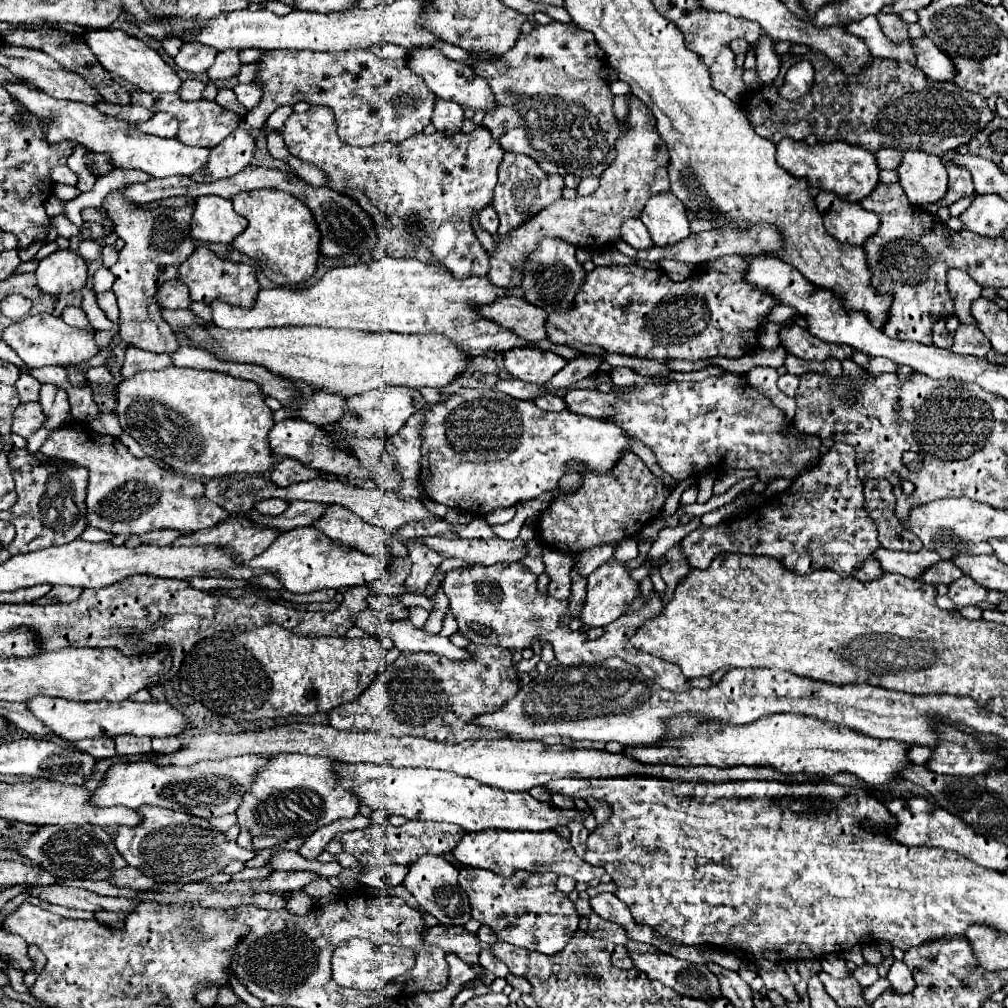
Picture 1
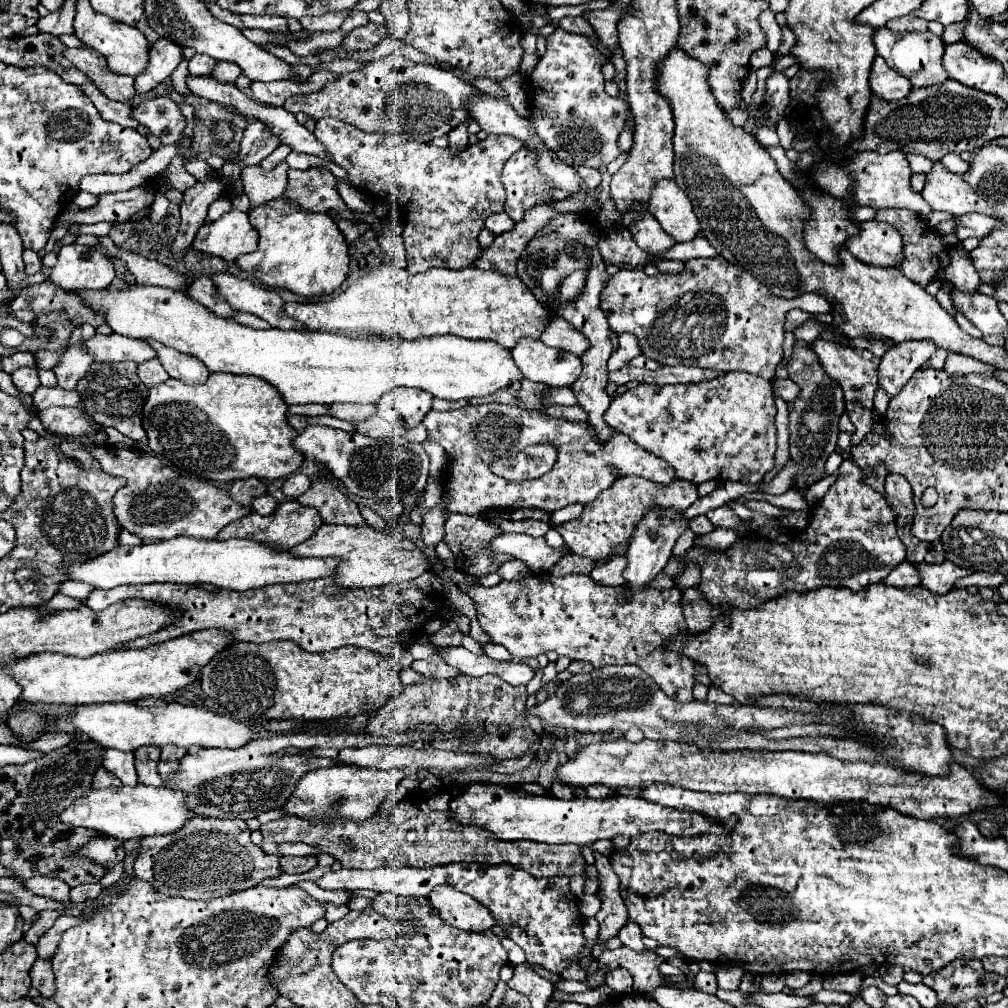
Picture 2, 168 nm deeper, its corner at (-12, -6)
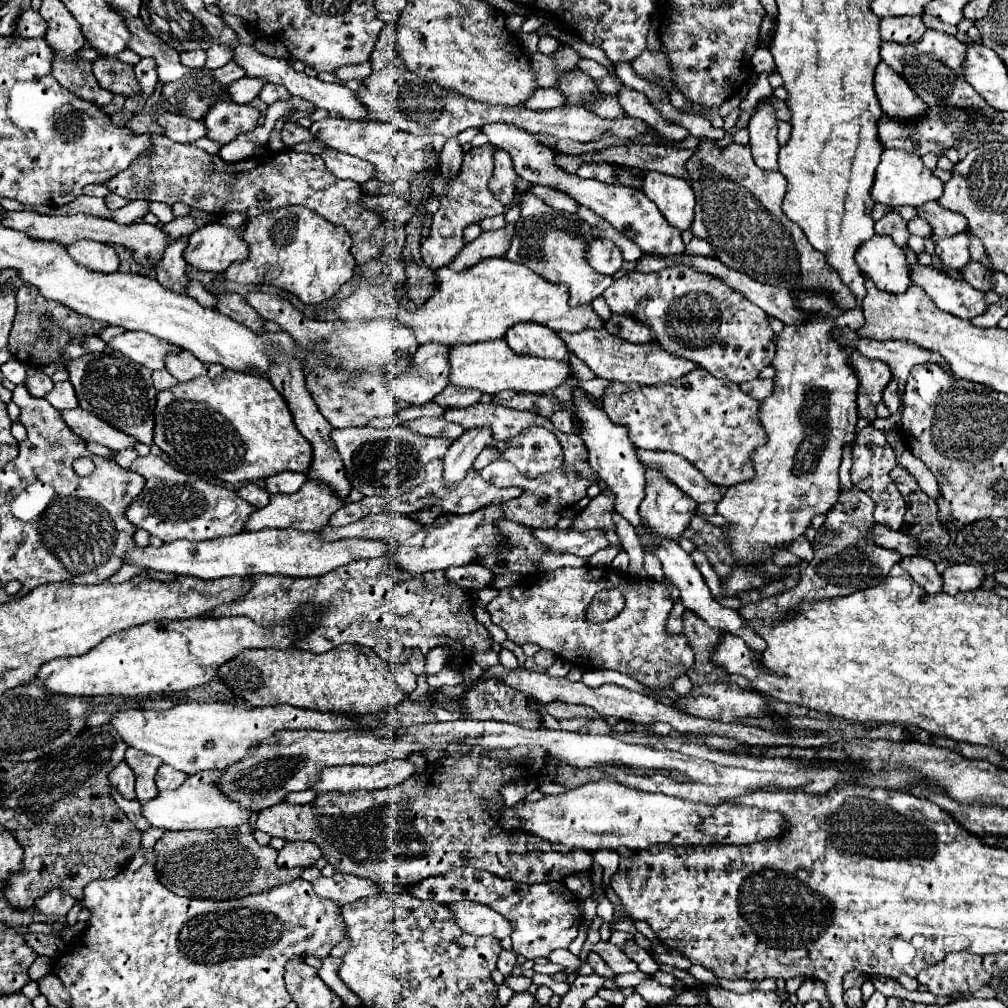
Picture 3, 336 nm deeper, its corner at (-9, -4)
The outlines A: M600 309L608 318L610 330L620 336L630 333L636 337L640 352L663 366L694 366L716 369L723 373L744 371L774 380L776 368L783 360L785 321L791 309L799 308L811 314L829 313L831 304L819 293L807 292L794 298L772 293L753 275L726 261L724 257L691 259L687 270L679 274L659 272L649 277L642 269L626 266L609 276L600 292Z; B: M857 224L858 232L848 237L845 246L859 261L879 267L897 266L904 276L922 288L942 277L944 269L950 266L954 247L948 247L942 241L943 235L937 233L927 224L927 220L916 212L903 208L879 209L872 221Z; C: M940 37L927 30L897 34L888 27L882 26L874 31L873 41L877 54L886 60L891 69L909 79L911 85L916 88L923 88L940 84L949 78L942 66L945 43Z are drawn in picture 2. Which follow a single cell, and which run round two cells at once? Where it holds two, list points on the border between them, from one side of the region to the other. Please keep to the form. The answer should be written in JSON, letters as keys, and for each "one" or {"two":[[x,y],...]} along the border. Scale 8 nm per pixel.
{"A":"one","B":{"two":[[874,218],[891,224],[901,237],[902,256],[897,265]]},"C":"one"}

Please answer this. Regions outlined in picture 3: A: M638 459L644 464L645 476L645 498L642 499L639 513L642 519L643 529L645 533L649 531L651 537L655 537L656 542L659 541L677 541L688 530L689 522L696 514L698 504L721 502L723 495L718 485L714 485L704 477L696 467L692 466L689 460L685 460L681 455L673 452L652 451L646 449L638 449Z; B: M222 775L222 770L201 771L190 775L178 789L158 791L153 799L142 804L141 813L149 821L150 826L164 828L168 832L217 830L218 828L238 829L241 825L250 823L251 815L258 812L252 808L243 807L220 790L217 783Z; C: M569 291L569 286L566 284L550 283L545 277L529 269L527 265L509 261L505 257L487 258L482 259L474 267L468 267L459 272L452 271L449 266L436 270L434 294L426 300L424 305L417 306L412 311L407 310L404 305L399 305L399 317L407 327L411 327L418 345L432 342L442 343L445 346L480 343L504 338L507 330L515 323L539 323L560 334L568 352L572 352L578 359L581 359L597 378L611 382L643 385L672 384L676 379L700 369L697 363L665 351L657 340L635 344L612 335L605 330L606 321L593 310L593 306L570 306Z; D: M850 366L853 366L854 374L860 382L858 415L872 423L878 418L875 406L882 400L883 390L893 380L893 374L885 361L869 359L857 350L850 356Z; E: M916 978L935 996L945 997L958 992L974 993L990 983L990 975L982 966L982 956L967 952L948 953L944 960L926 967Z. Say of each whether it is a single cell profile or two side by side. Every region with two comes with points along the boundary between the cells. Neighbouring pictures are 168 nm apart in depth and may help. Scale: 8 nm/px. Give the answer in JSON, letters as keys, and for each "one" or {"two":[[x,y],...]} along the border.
{"A":{"two":[[644,466],[656,465],[670,481],[697,504]]},"B":"one","C":{"two":[[603,327],[585,328],[578,332],[561,331],[559,333]]},"D":"one","E":"one"}

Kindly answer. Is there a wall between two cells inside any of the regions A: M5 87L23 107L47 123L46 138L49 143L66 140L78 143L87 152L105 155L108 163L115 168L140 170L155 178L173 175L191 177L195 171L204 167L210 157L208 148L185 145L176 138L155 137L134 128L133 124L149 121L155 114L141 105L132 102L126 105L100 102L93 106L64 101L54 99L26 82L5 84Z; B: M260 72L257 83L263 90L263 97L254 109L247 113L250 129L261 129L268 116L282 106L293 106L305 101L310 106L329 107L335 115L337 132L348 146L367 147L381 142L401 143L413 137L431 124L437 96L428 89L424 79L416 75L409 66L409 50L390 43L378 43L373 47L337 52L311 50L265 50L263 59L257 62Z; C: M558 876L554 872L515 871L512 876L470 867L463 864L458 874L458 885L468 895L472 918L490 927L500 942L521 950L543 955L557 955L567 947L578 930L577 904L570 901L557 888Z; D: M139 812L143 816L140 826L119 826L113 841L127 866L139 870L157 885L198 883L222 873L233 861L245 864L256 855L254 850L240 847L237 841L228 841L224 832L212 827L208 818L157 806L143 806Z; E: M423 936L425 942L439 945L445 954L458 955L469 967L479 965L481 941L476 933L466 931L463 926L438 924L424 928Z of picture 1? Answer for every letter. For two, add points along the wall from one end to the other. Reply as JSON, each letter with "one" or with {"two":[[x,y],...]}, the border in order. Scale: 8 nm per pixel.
{"A":{"two":[[94,106],[105,114],[121,118],[132,124]]},"B":"one","C":"one","D":"one","E":"one"}

